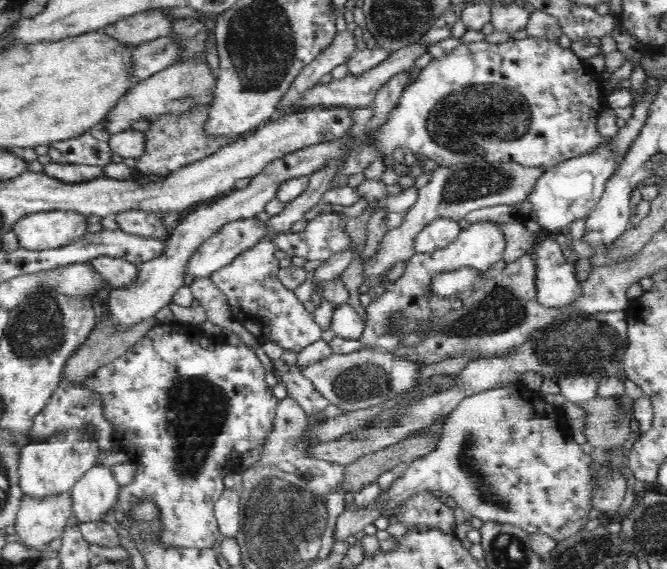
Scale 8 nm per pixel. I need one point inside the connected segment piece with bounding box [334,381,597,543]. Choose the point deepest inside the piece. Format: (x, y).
(498, 459)

